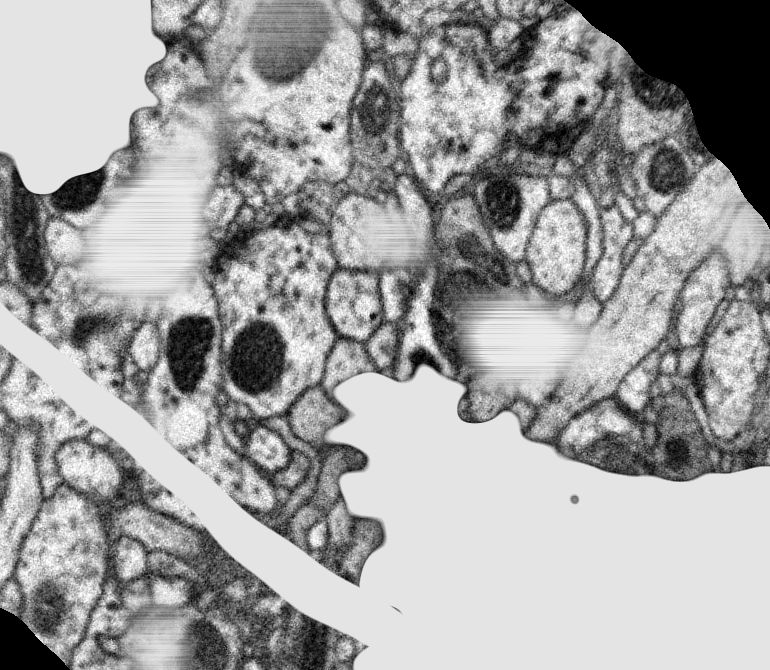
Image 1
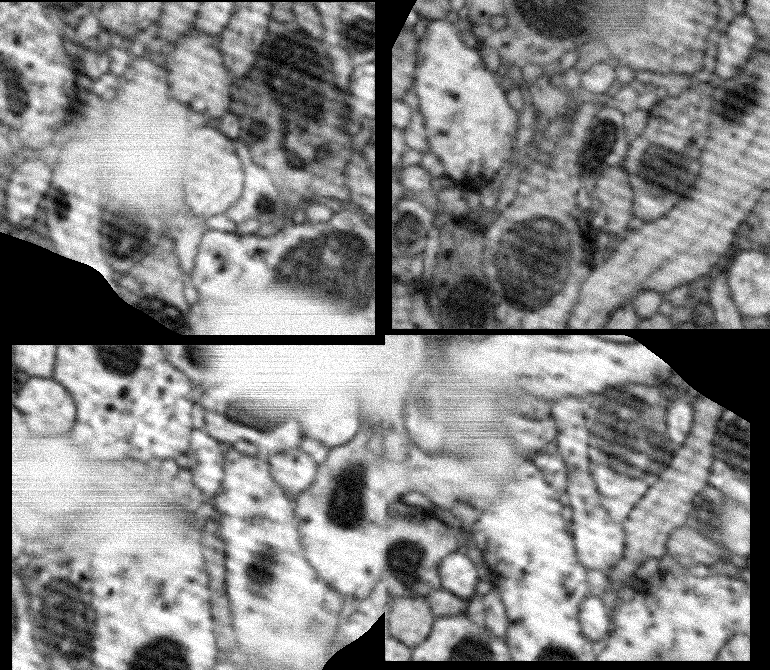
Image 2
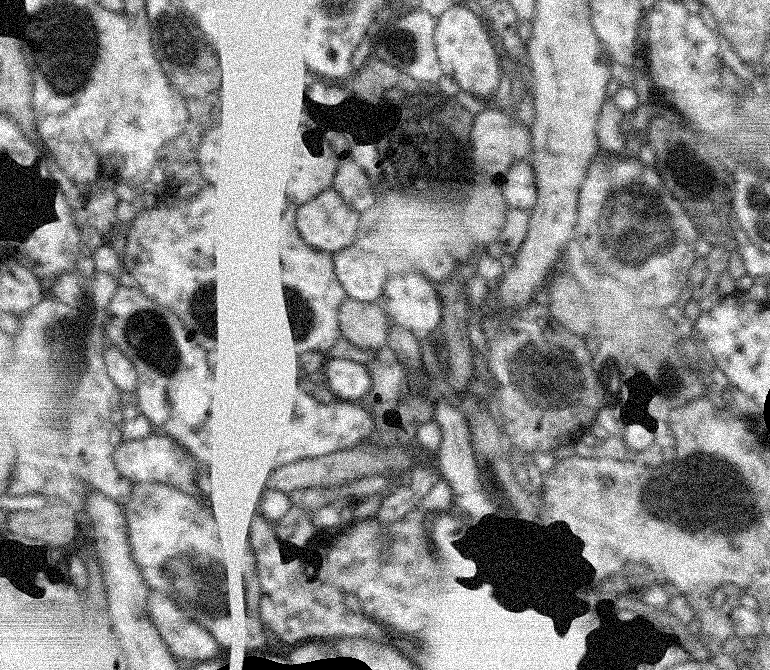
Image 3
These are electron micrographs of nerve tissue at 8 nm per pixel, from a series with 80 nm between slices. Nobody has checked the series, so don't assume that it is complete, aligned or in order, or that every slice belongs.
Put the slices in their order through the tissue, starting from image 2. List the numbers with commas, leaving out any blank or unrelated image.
2, 3, 1

